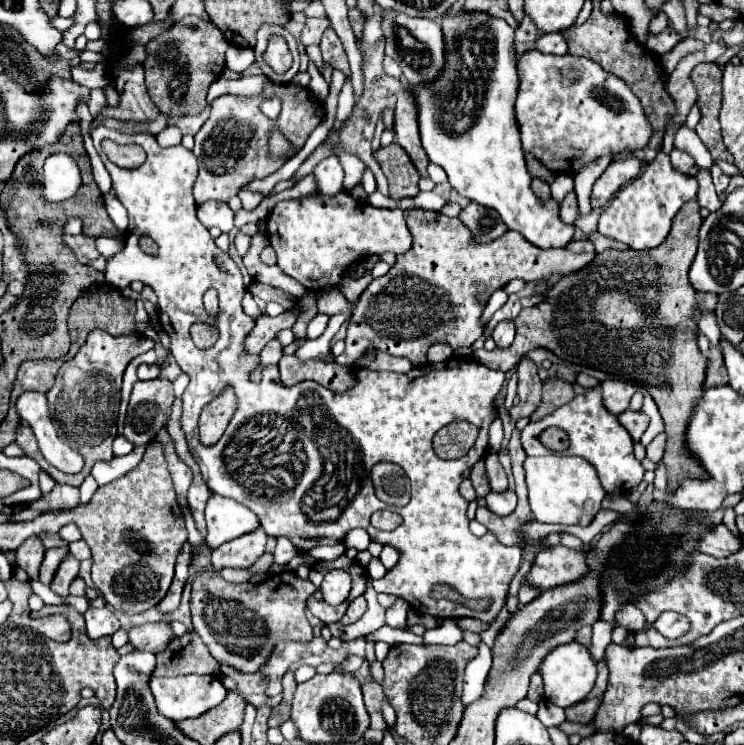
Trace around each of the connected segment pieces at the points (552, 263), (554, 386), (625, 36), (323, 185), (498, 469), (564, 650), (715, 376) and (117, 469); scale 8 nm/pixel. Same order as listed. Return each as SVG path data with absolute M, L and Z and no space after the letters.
M406 210L406 224L412 232L414 246L404 256L398 256L396 266L382 278L370 282L364 294L354 304L354 314L348 322L346 334L346 352L336 356L336 362L342 366L354 366L354 362L368 350L382 350L392 356L404 356L414 366L426 364L426 350L446 340L454 350L456 348L470 348L482 334L482 312L486 308L488 298L504 288L510 280L524 280L524 282L542 282L552 274L568 274L580 270L580 266L588 264L596 254L574 254L566 248L558 250L542 250L528 244L518 232L508 230L504 236L490 244L476 244L468 228L458 218L448 218L442 212L428 212L428 210Z
M550 378L550 380L544 382L542 390L544 390L544 398L542 398L540 408L530 416L532 422L540 420L542 416L554 412L556 408L560 408L562 404L566 404L568 400L574 398L572 384L568 384L568 382L564 382L564 380L554 380L554 378Z
M598 2L594 4L594 10L592 10L590 18L586 20L586 24L582 24L582 26L570 26L562 34L564 34L566 42L568 42L568 52L572 56L584 56L584 58L594 60L606 72L610 72L610 74L618 76L620 80L624 80L632 88L632 92L638 96L638 100L642 102L644 114L646 114L646 118L648 118L648 122L652 126L652 138L650 138L650 142L644 148L640 148L640 150L636 150L632 154L636 158L640 158L642 162L652 162L656 158L656 154L660 152L664 126L666 126L666 122L674 114L674 102L666 94L664 82L660 80L660 74L656 72L656 60L630 34L628 22L622 20L622 18L604 16L600 12L600 8L598 8Z
M328 156L316 166L314 178L316 178L316 186L318 186L316 194L320 194L320 196L332 198L344 190L344 170L336 156Z
M490 452L486 458L486 472L488 472L488 480L494 492L504 492L504 488L508 488L508 480L506 480L506 472L502 468L502 464L498 462L498 454Z
M578 642L564 644L560 648L554 648L544 664L540 666L540 674L544 678L544 700L550 704L556 704L560 708L568 708L576 702L582 702L588 692L594 688L596 682L596 662L590 658L586 646Z
M710 348L710 356L708 356L710 364L708 364L708 372L706 372L706 386L710 388L714 384L728 384L728 372L724 366L724 356L722 356L722 348Z
M136 446L128 456L122 458L112 458L110 462L96 462L92 468L92 476L98 482L98 486L106 486L112 480L124 476L128 470L132 470L144 456L146 446Z

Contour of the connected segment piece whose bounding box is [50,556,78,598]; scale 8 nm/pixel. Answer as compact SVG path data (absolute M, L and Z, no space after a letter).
M68 556L68 558L60 564L60 568L58 568L58 572L56 572L56 576L54 576L50 588L52 588L58 596L66 598L66 596L70 594L68 588L70 588L72 580L74 580L76 576L78 576L78 560L76 560L74 556Z

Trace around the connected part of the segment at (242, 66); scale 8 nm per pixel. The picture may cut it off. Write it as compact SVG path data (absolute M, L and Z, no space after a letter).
M228 48L226 52L226 68L244 72L254 62L254 52L250 48Z

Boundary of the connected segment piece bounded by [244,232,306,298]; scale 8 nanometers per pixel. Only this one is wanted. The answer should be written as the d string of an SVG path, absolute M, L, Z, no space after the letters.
M260 232L252 238L250 250L248 250L246 256L244 256L244 266L248 268L248 274L250 274L254 280L262 282L262 284L270 284L270 286L274 286L274 288L280 288L280 290L288 292L288 294L294 296L294 298L304 296L306 288L304 288L300 282L296 282L296 280L292 280L290 276L286 276L278 266L266 266L266 264L262 264L260 252L266 248L266 244L268 244L268 238L266 238L264 234L260 234Z

